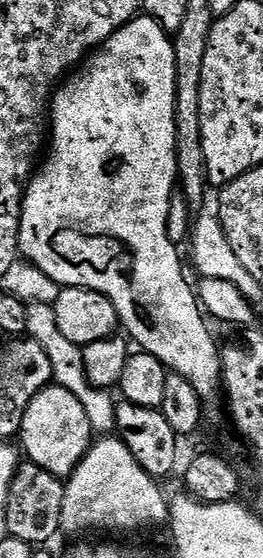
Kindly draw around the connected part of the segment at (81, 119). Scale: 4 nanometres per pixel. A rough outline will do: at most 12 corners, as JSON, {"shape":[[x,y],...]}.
{"shape":[[137,16],[50,99],[19,253],[106,296],[208,404],[168,235],[173,39]]}

